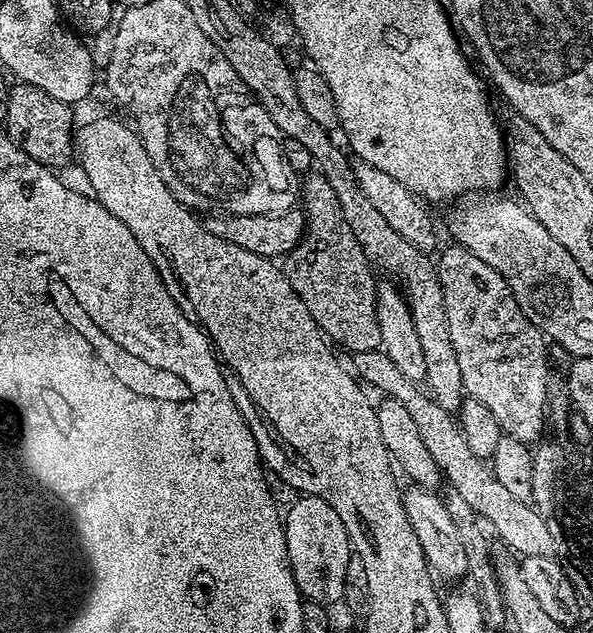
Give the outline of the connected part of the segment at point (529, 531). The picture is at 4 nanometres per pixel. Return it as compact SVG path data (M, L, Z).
M358 351L352 354L352 370L360 382L366 386L375 387L382 396L391 398L407 410L414 420L414 428L418 430L423 445L431 453L432 460L441 470L444 482L452 491L459 493L475 514L491 528L492 534L502 539L504 546L510 552L524 557L543 557L553 555L557 550L555 537L551 537L551 529L547 529L547 521L533 506L532 502L514 497L495 477L492 466L486 460L475 457L468 448L466 438L463 437L460 424L454 419L452 412L443 409L428 392L414 379L404 376L396 367L395 361L388 357L385 351Z

